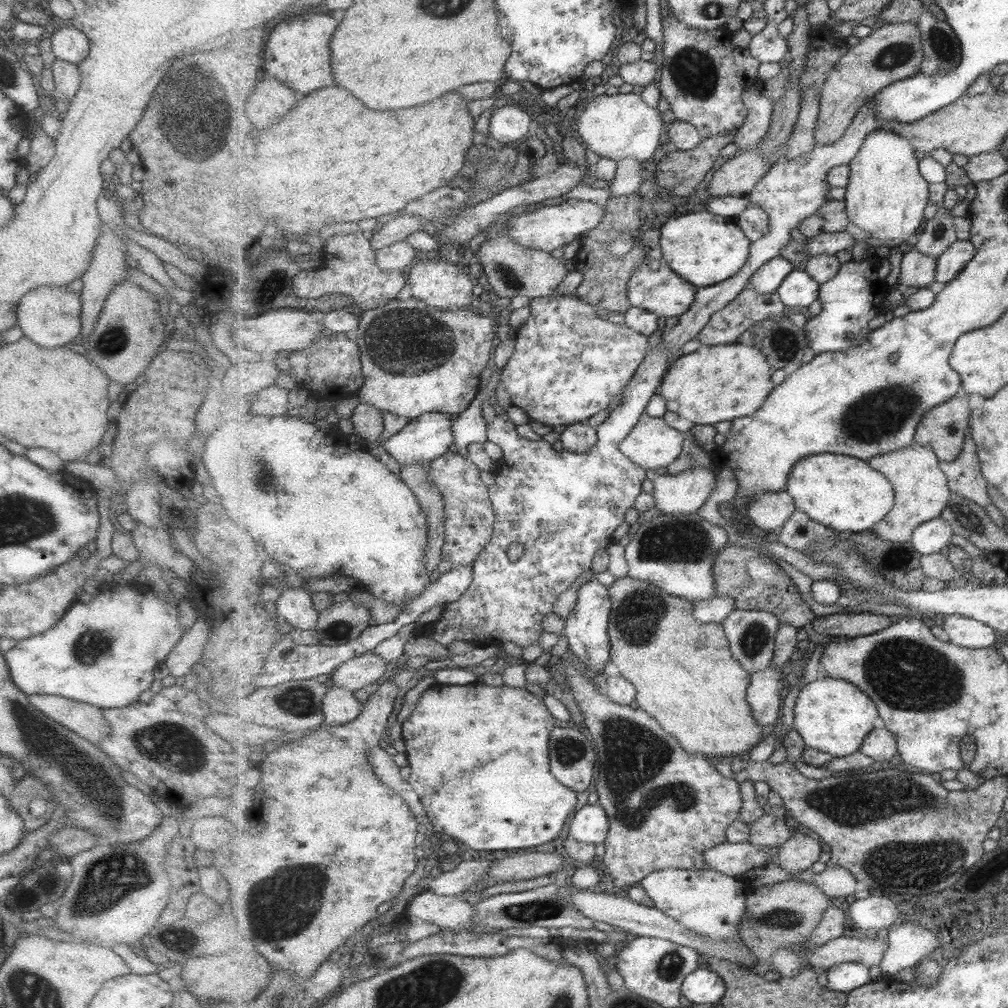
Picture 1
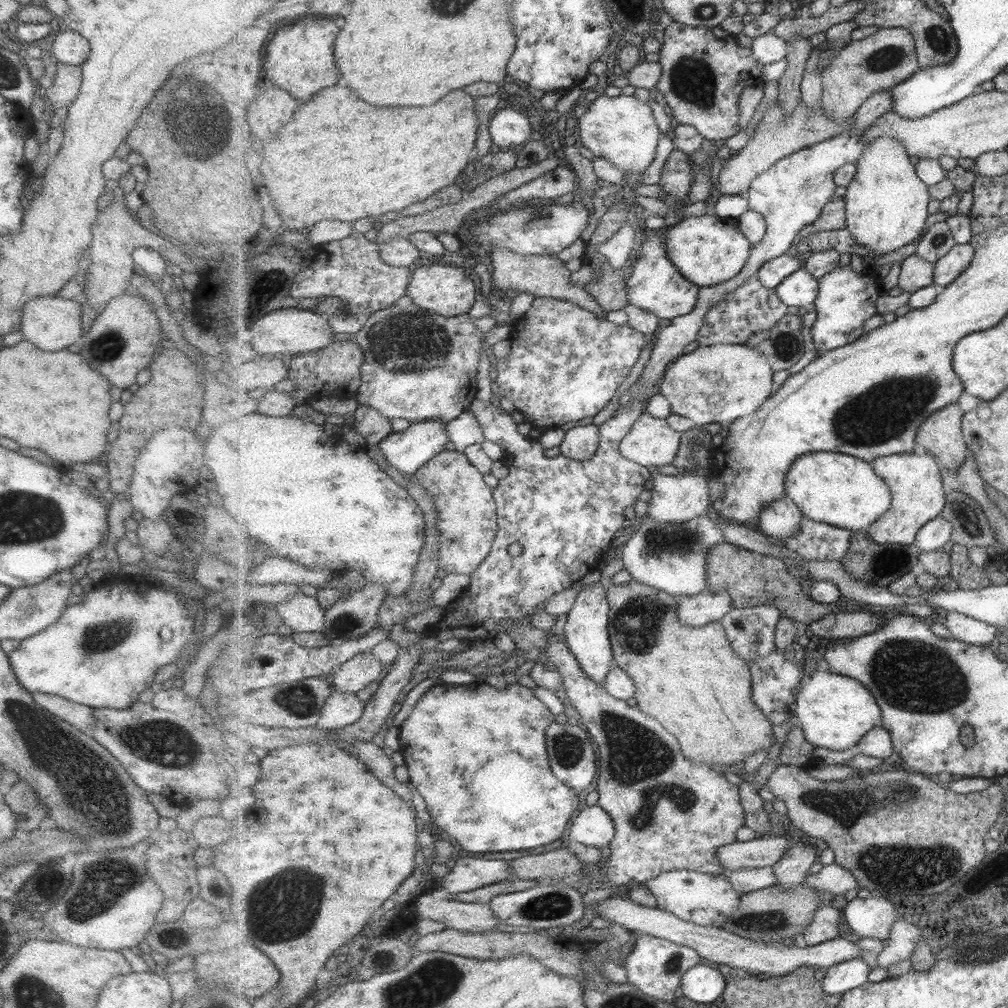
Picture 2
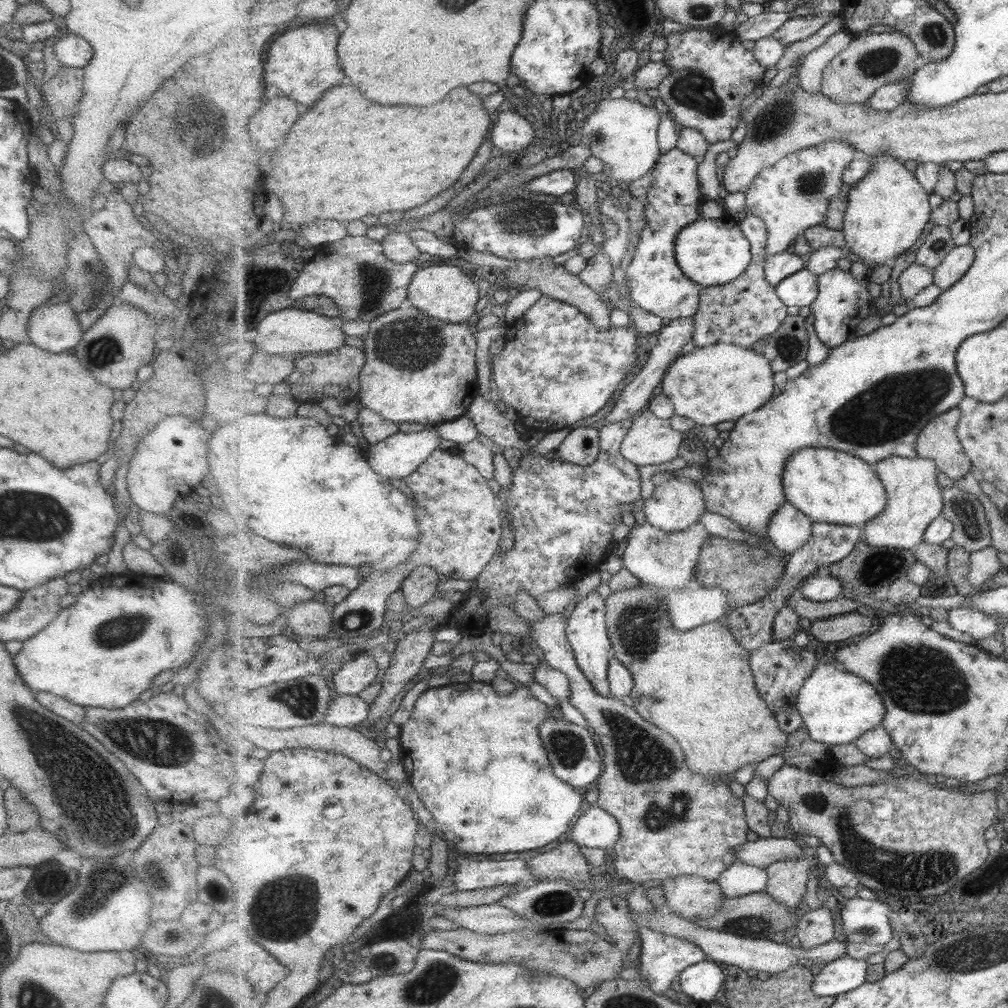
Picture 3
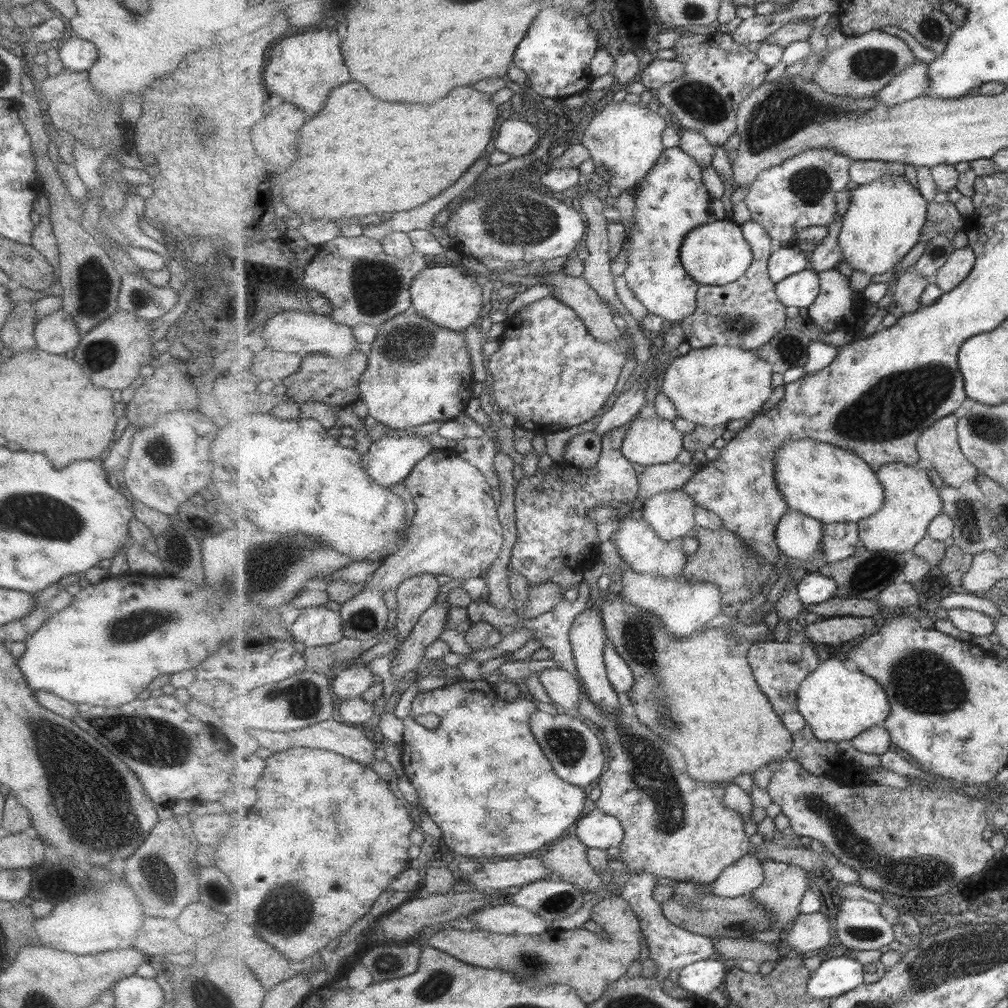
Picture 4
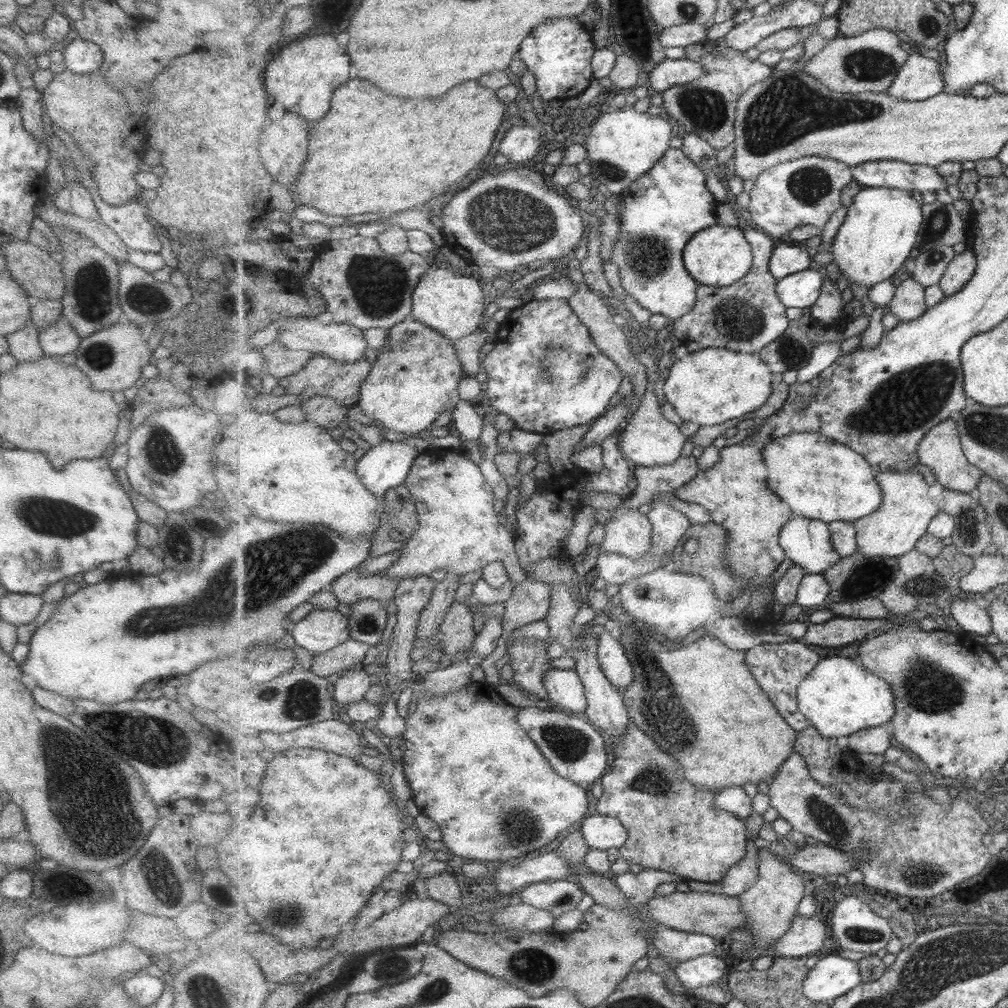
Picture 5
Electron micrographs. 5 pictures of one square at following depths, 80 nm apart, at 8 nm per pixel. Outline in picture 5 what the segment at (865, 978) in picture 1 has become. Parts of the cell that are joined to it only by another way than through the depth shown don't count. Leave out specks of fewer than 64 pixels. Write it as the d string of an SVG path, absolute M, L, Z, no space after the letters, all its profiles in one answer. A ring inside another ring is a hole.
M840 954L820 956L810 969L804 986L806 995L815 1002L833 1003L835 999L863 983L860 964Z

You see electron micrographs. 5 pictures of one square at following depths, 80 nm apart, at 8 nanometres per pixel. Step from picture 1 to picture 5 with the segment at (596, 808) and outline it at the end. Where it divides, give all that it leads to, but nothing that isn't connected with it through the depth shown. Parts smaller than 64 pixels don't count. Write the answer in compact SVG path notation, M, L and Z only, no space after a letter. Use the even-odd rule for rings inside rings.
M599 813L585 818L577 828L584 834L585 840L591 849L620 849L624 845L624 842L629 838L628 830L618 818L601 815Z

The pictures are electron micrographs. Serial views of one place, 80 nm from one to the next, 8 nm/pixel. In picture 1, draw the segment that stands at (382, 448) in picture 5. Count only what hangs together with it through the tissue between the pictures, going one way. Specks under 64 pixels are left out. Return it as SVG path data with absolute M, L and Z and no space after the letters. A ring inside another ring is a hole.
M430 412L418 416L404 426L383 446L403 465L431 462L446 455L455 443L455 416Z

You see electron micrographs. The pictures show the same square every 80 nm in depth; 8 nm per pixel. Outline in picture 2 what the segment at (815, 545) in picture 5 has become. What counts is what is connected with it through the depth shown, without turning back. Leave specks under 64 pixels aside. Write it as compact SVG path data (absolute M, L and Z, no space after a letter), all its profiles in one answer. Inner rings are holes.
M785 494L764 506L764 511L760 512L760 521L756 529L764 535L773 538L780 545L783 545L789 537L794 537L800 531L803 515L799 506L793 502L792 498Z

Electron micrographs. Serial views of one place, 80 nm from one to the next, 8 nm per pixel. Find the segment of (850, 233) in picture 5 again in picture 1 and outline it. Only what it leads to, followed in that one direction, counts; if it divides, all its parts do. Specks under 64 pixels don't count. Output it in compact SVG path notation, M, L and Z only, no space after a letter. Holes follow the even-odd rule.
M875 129L859 154L848 166L851 178L845 202L852 228L860 235L869 233L884 244L884 240L907 240L918 235L926 222L925 206L930 203L930 184L920 172L917 151L911 141L887 129Z

